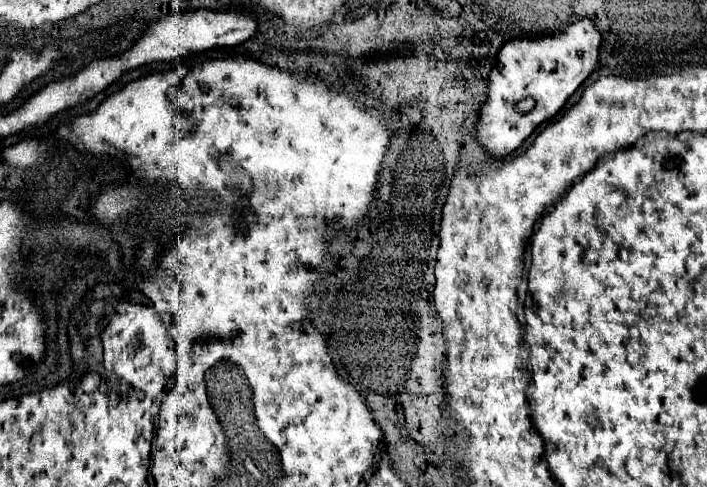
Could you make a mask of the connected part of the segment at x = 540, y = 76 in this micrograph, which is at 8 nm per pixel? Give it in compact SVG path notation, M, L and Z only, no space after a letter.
M579 19L573 25L569 25L563 33L557 35L545 35L541 39L513 39L503 45L503 49L497 55L497 65L489 73L489 85L487 85L487 99L479 109L479 119L475 123L477 141L485 147L487 155L493 159L501 159L515 151L537 125L557 115L557 111L565 105L565 101L575 93L575 89L589 77L589 73L597 67L599 57L599 45L601 35L595 29L595 25L589 19Z

